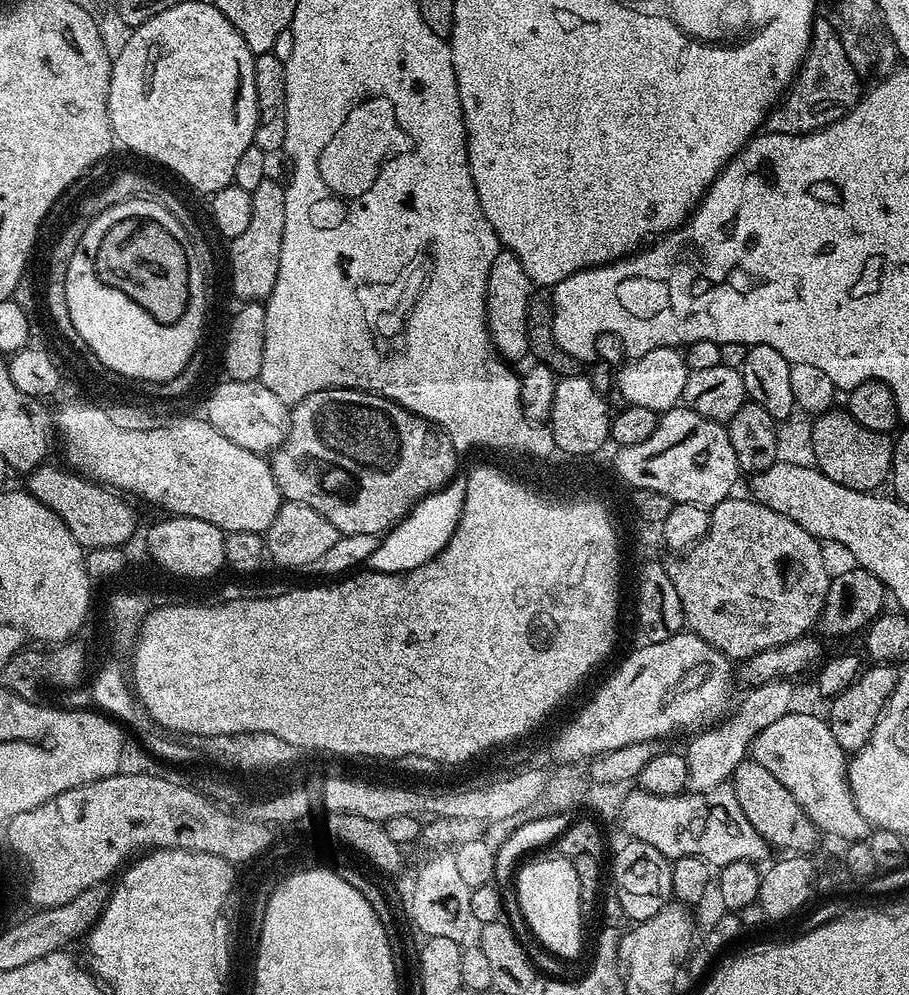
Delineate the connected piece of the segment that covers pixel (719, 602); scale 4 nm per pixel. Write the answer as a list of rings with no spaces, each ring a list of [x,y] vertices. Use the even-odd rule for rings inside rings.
[[[751,497],[723,499],[710,510],[708,534],[685,556],[674,558],[677,561],[666,566],[682,602],[687,629],[734,662],[743,662],[768,649],[796,641],[799,636],[809,635],[822,614],[830,579],[820,548],[823,548],[821,541],[802,530],[794,520]]]

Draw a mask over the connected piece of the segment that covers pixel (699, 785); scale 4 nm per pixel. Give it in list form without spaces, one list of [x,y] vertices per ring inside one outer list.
[[[788,678],[778,680],[768,680],[765,684],[758,684],[747,689],[748,693],[744,696],[744,701],[740,705],[735,705],[734,711],[726,719],[719,724],[697,731],[691,737],[688,748],[686,747],[686,755],[688,758],[688,787],[689,792],[705,792],[706,790],[714,790],[721,786],[727,785],[731,781],[734,770],[749,755],[754,738],[762,730],[766,730],[766,726],[778,722],[778,718],[782,718],[786,713],[793,711],[794,704],[792,699],[795,698],[796,692],[792,689],[793,681]]]

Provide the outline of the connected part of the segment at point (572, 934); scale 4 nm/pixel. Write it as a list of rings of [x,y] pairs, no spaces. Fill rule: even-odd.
[[[552,854],[545,860],[536,859],[540,858],[521,863],[516,874],[516,893],[522,914],[546,951],[565,962],[571,962],[584,948],[584,916],[580,908],[577,871],[571,859],[559,854]]]

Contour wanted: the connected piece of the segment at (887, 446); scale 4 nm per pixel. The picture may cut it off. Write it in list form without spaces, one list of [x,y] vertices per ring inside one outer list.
[[[825,410],[813,419],[816,420],[812,424],[812,452],[816,455],[816,460],[814,460],[815,467],[819,468],[822,474],[826,474],[826,478],[830,478],[842,486],[850,486],[850,490],[872,494],[877,490],[883,489],[880,487],[883,484],[885,487],[892,471],[893,437],[861,428],[860,423],[846,410],[832,411]]]

